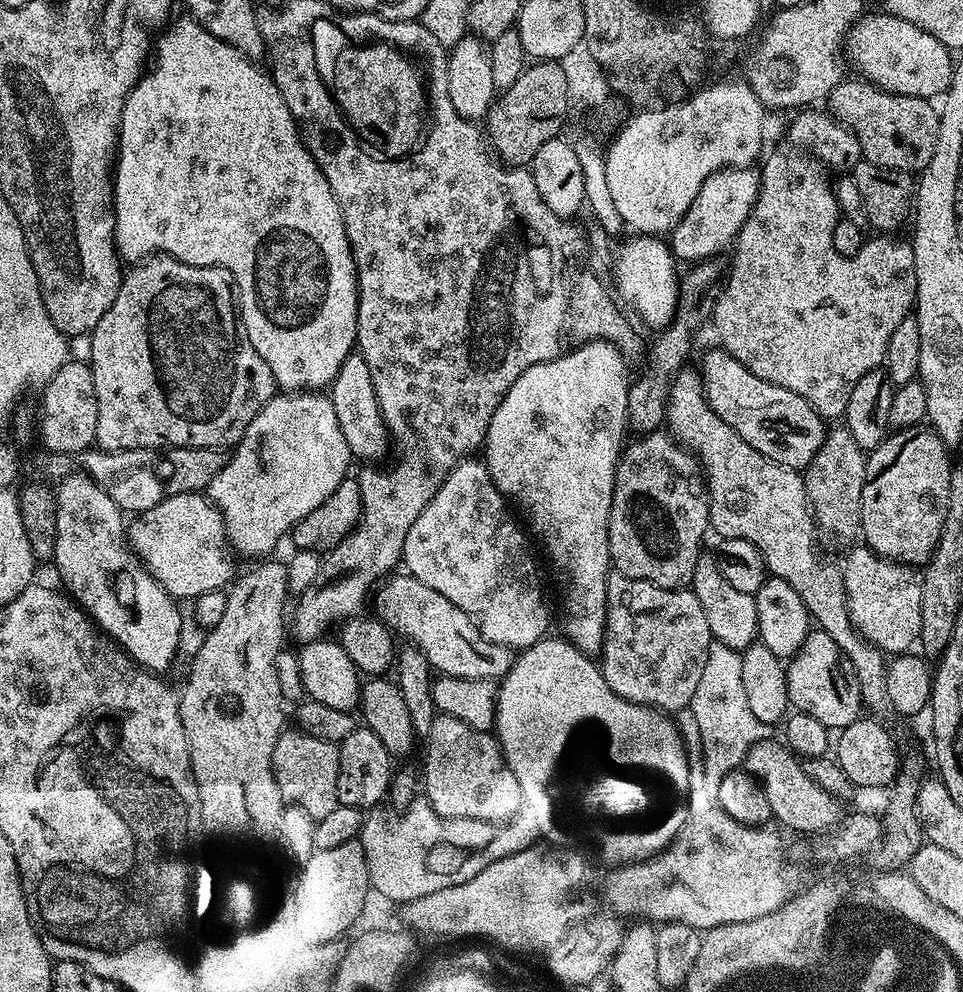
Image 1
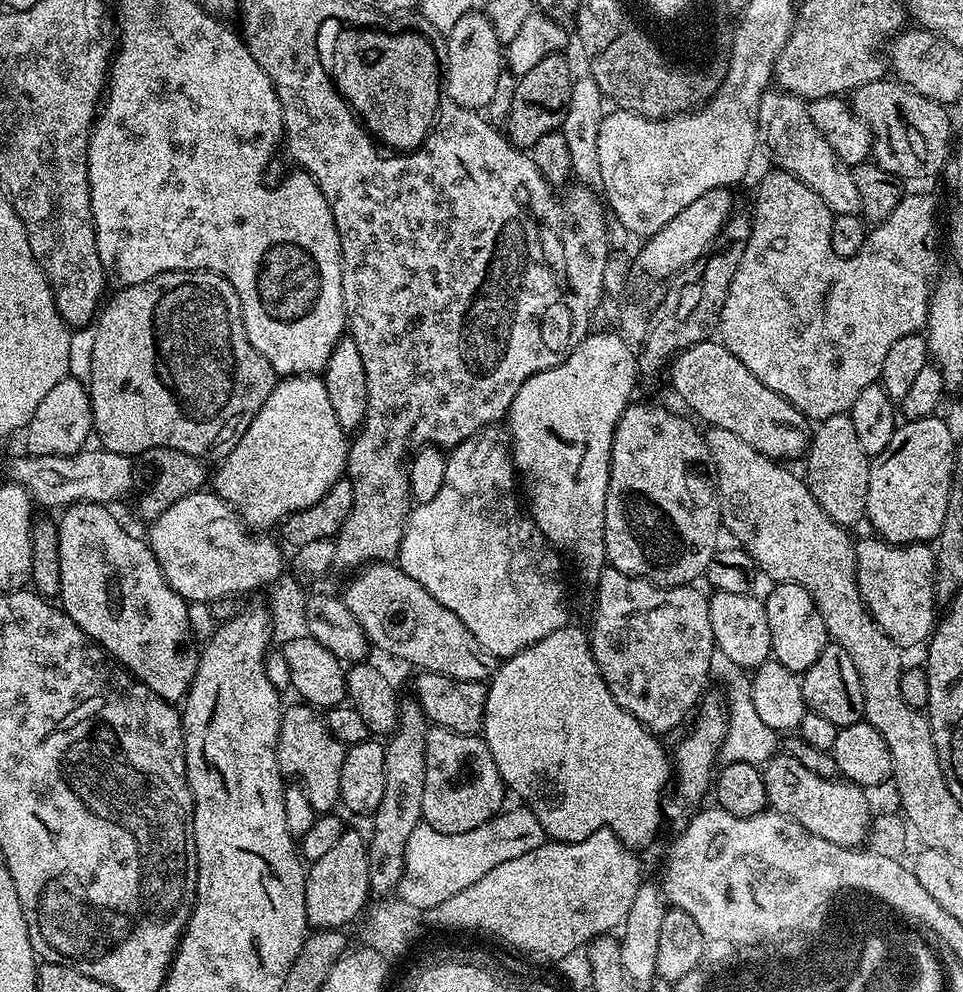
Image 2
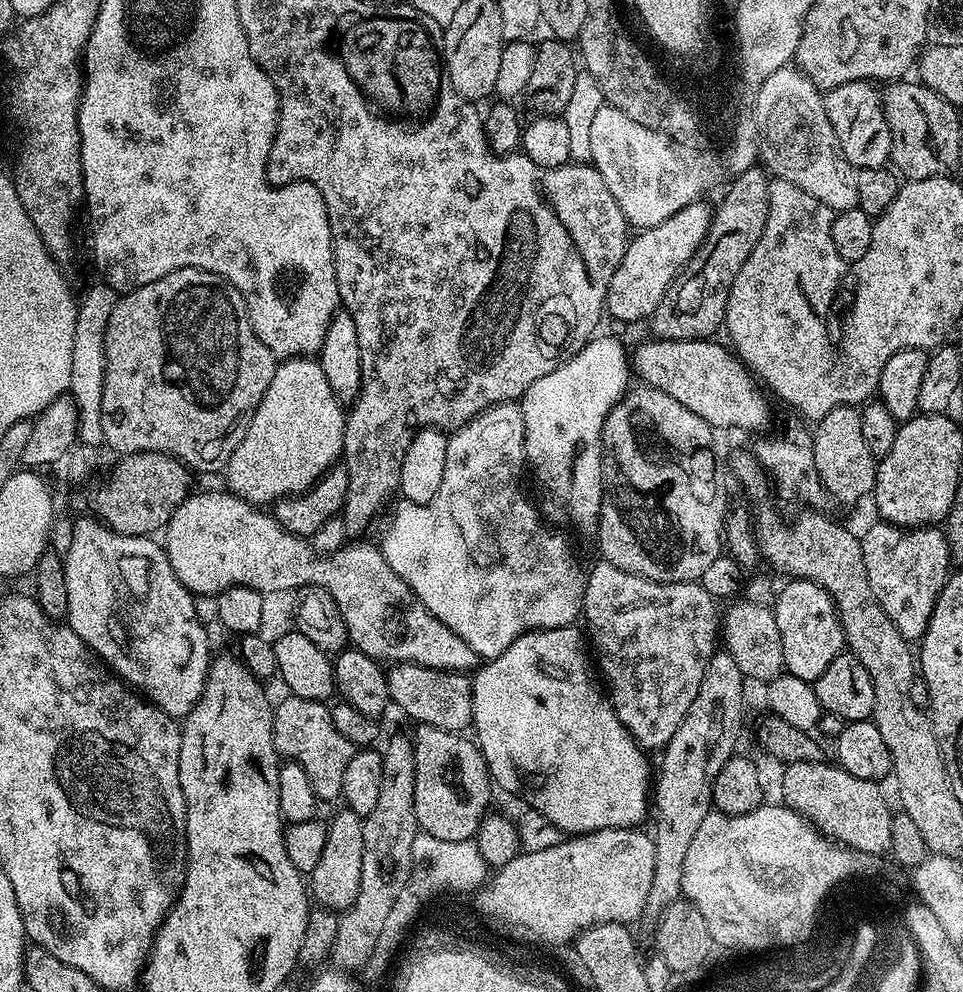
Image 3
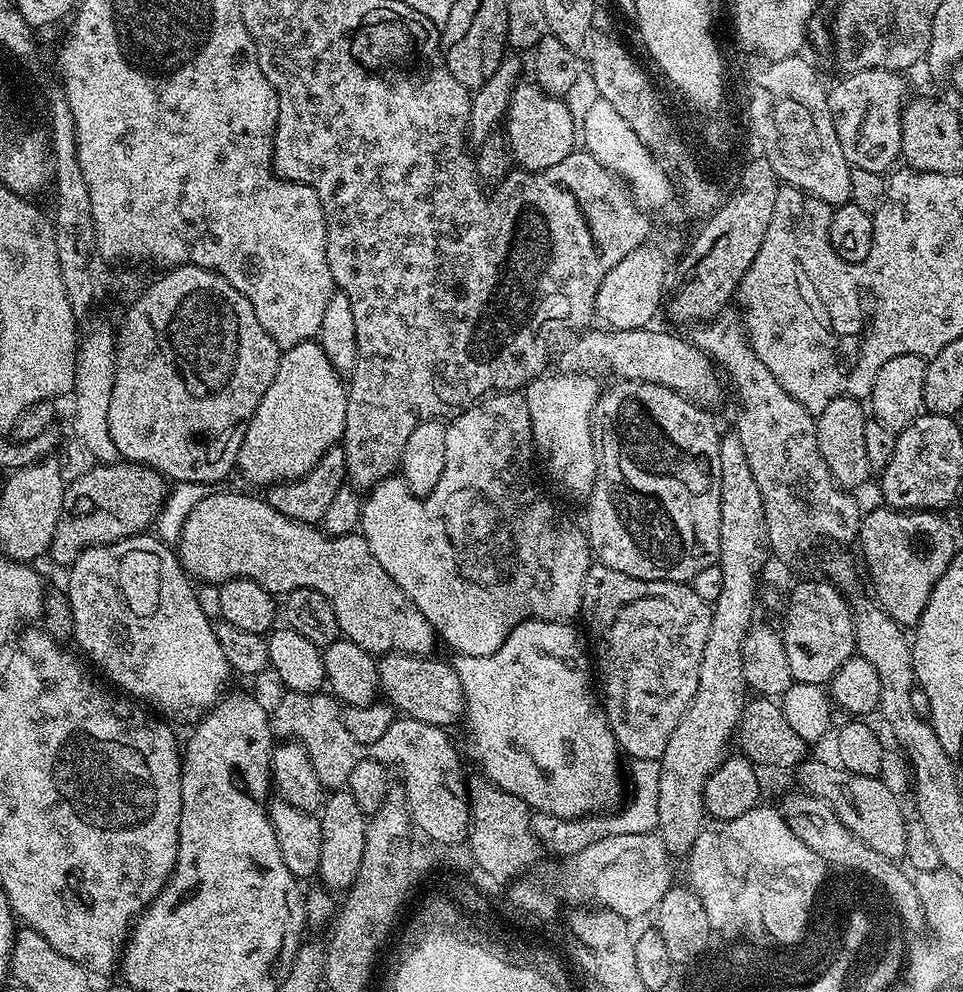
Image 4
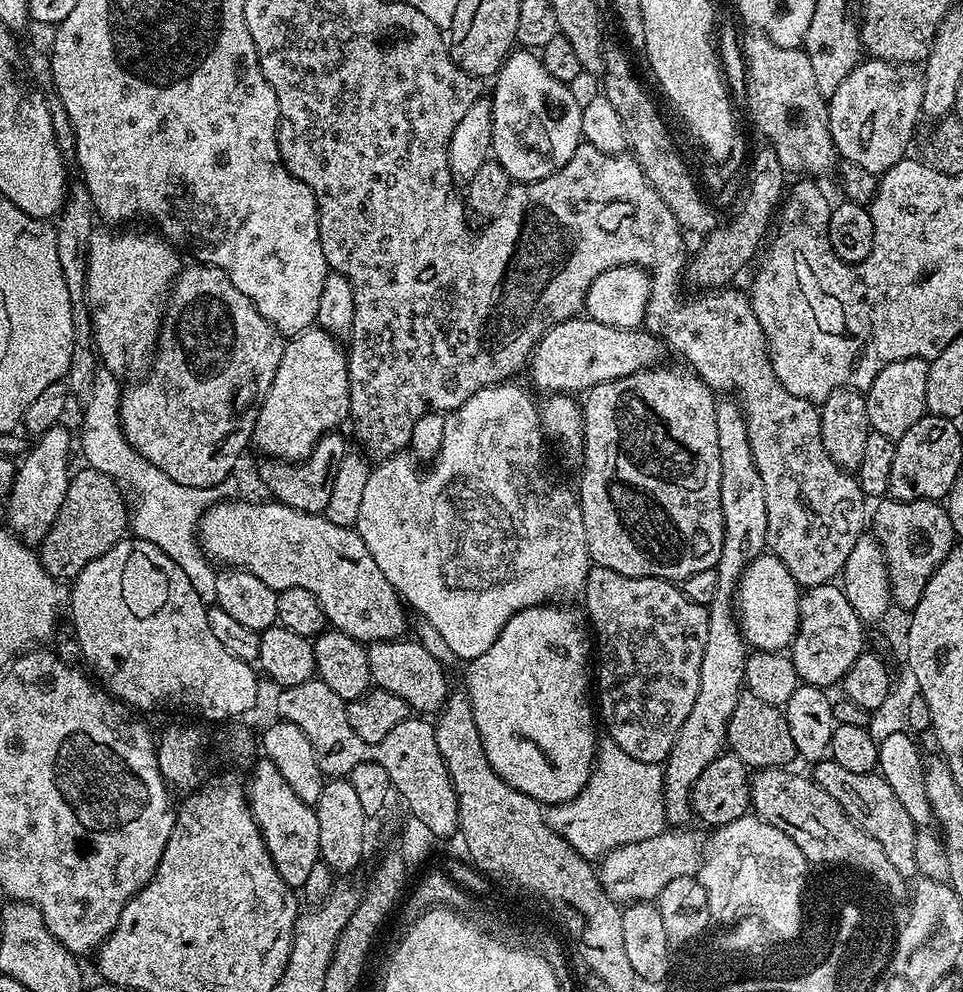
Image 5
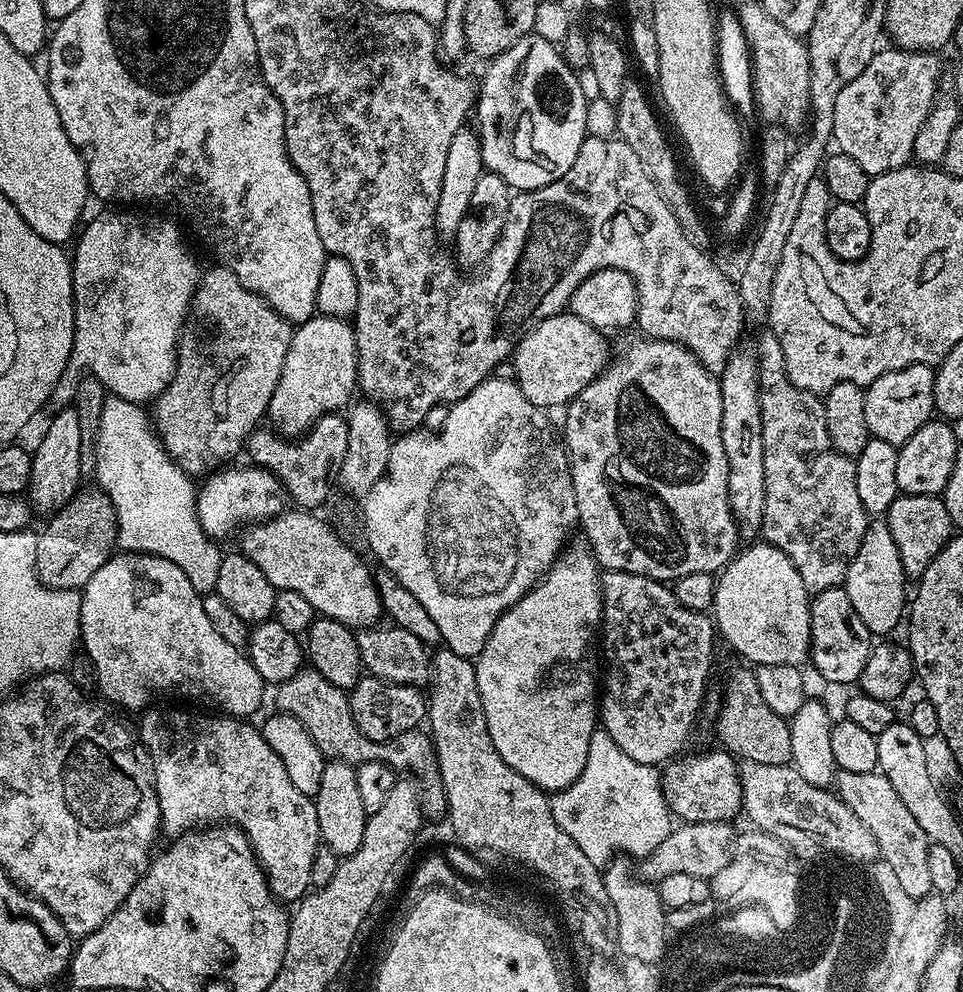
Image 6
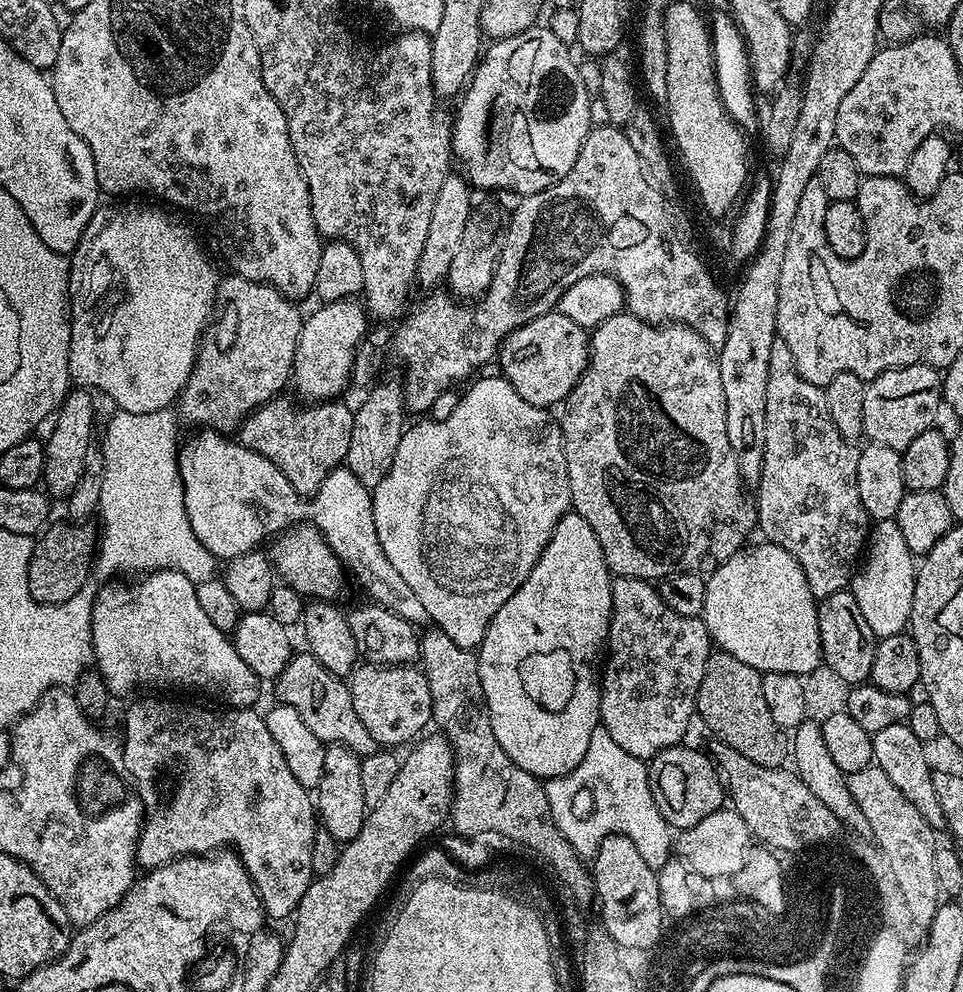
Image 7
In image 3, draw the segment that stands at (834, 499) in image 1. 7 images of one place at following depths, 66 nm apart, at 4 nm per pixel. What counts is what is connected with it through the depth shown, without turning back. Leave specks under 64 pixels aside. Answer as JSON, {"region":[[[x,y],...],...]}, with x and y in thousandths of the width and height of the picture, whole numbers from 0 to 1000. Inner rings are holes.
{"region":[[[882,409],[867,411],[858,421],[846,424],[843,435],[845,470],[854,486],[857,497],[872,508],[889,508],[897,499],[910,491],[911,461],[903,458],[903,450],[895,442],[895,421],[893,411]]]}

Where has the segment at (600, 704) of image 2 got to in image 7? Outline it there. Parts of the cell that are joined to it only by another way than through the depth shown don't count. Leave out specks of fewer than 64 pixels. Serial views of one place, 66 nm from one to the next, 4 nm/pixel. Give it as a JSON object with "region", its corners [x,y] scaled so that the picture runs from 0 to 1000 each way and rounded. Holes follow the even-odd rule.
{"region":[[[592,514],[583,522],[579,530],[575,530],[575,538],[563,554],[555,575],[550,575],[546,587],[542,587],[542,591],[538,591],[538,595],[534,595],[534,599],[523,608],[521,615],[517,615],[517,619],[513,619],[503,640],[503,646],[496,654],[496,679],[501,683],[501,696],[505,700],[505,712],[509,716],[509,732],[513,732],[513,744],[517,744],[517,752],[521,752],[521,756],[525,756],[525,760],[530,760],[530,764],[535,770],[542,772],[542,776],[561,783],[562,787],[568,788],[576,782],[592,780],[592,776],[596,776],[600,772],[600,768],[604,768],[604,764],[609,764],[613,744],[623,730],[623,685],[620,674],[618,677],[614,673],[614,669],[619,664],[621,664],[620,666],[624,664],[625,654],[629,649],[636,622],[637,584],[636,578],[631,576],[629,563],[625,558],[625,550],[617,538],[617,534],[613,534],[613,526],[609,526],[609,522],[604,522],[598,515]]]}

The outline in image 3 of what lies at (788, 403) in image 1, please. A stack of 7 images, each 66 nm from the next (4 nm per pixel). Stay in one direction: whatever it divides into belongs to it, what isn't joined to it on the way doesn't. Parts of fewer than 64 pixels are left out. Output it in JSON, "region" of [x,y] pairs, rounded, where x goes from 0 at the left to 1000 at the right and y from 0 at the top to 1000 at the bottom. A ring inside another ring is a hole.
{"region":[[[673,341],[654,359],[654,371],[666,379],[674,391],[686,391],[696,401],[708,405],[712,413],[721,413],[741,433],[769,431],[773,435],[789,438],[802,423],[798,412],[799,400],[787,390],[772,363],[751,346],[733,343],[687,343]]]}

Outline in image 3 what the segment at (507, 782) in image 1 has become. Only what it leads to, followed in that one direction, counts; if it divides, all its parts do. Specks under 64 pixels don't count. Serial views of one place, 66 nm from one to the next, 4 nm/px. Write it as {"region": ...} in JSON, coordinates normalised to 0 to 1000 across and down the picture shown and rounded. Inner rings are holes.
{"region":[[[432,730],[430,736],[432,736],[432,739],[427,739],[426,745],[430,752],[430,772],[432,773],[432,779],[430,780],[430,821],[432,822],[433,836],[447,841],[451,845],[459,845],[463,849],[480,849],[481,847],[491,846],[504,823],[508,822],[509,815],[507,815],[507,809],[511,806],[511,798],[513,799],[513,787],[507,781],[507,773],[503,767],[503,761],[498,759],[498,751],[494,749],[493,745],[486,743],[485,746],[485,741],[477,738],[464,738],[445,730]]]}

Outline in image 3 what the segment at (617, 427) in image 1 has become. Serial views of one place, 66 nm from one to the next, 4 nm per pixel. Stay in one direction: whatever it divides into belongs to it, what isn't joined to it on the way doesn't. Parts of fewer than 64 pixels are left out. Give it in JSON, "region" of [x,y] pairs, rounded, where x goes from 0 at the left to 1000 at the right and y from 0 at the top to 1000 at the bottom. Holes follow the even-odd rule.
{"region":[[[622,339],[612,343],[601,355],[591,358],[574,375],[567,377],[567,381],[559,381],[559,385],[555,385],[555,389],[550,389],[550,393],[546,393],[539,404],[544,426],[544,462],[551,479],[552,476],[557,479],[558,490],[565,495],[565,508],[563,507],[565,523],[583,533],[595,532],[598,536],[611,536],[611,538],[618,537],[619,531],[623,528],[623,511],[627,497],[627,426],[632,413],[648,400],[648,396],[654,391],[654,386],[652,387],[652,379],[654,380],[653,352],[648,352],[636,339]]]}

